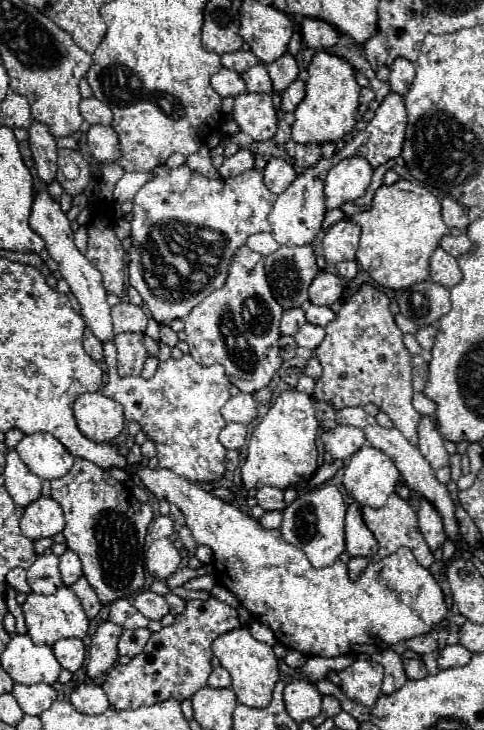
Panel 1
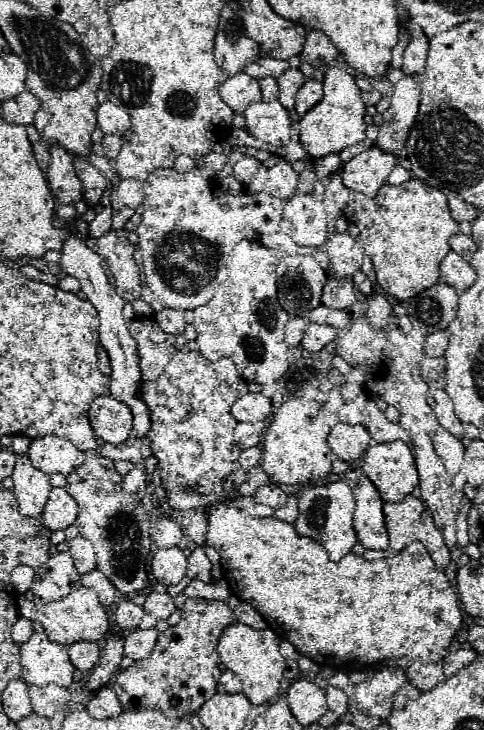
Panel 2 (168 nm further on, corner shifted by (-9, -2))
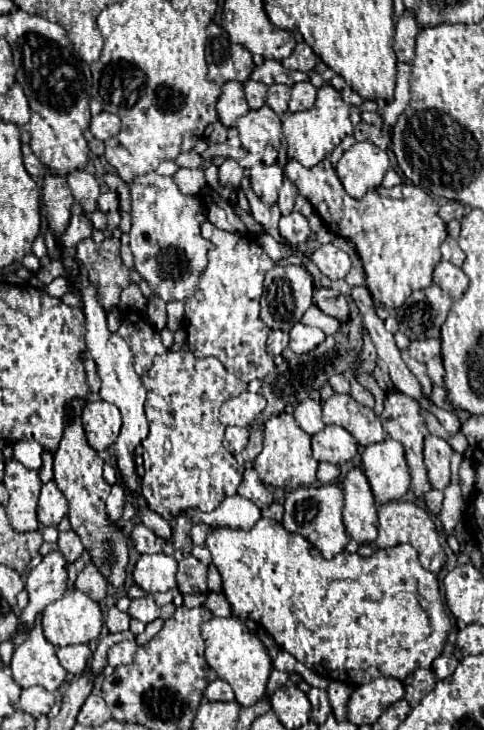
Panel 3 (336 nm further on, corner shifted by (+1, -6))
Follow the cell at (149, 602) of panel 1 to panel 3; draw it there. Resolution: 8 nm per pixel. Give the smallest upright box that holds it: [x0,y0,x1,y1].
[128,595,160,623]

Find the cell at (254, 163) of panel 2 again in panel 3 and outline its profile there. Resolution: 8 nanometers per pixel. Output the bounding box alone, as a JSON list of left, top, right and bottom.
[220,159,244,189]

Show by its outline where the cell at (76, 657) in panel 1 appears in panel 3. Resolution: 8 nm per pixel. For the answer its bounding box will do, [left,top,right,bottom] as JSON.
[56,645,90,677]

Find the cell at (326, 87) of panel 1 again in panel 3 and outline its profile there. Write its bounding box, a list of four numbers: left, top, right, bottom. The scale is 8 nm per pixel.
[284,83,354,167]

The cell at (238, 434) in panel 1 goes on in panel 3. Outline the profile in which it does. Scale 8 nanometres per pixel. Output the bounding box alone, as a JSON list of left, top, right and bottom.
[224,427,248,455]

